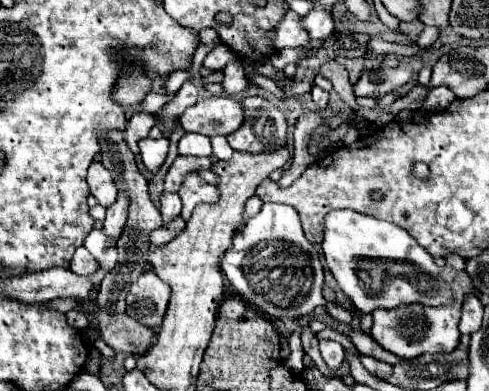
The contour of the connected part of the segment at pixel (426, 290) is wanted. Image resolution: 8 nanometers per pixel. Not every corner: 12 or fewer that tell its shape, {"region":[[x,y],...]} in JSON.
{"region":[[349,209],[321,247],[363,313],[445,305],[449,285],[405,229]]}

